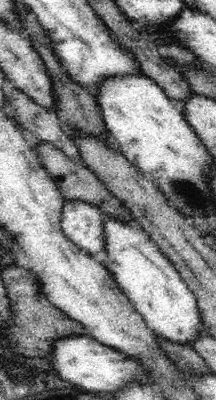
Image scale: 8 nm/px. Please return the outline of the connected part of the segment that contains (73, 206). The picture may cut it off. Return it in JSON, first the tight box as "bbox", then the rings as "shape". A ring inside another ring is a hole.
{"bbox":[61,200,105,254],"shape":[[[66,200],[61,228],[81,250],[96,254],[105,250],[104,212],[85,200]]]}

